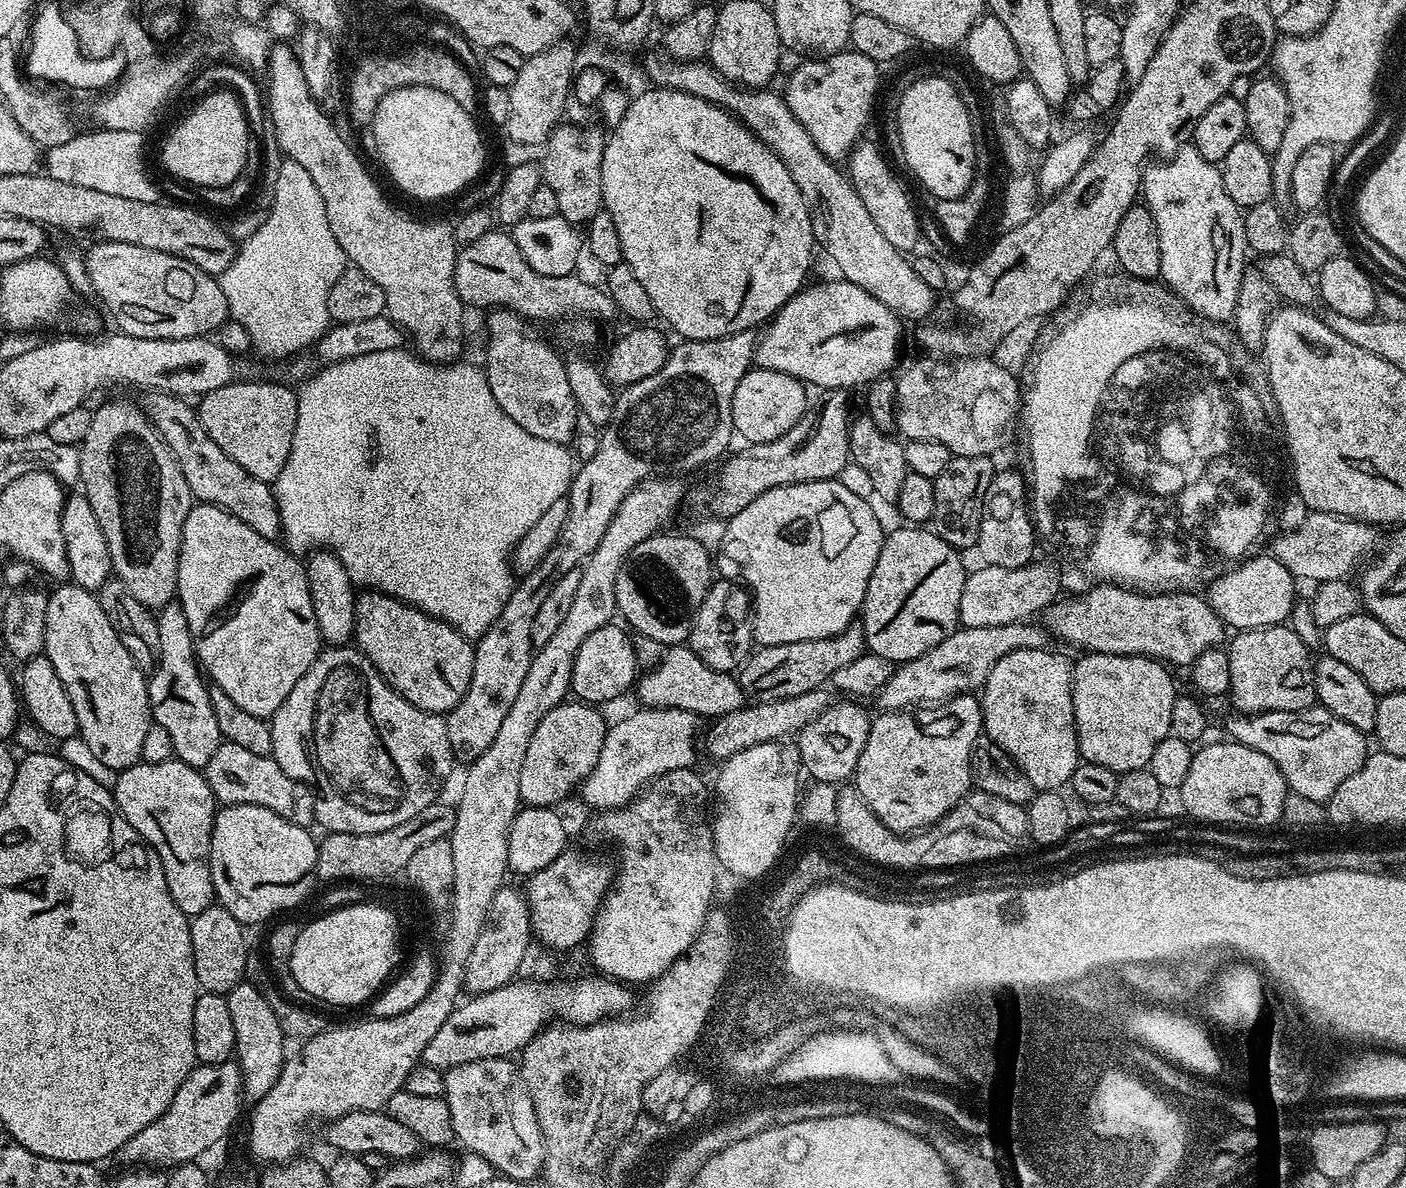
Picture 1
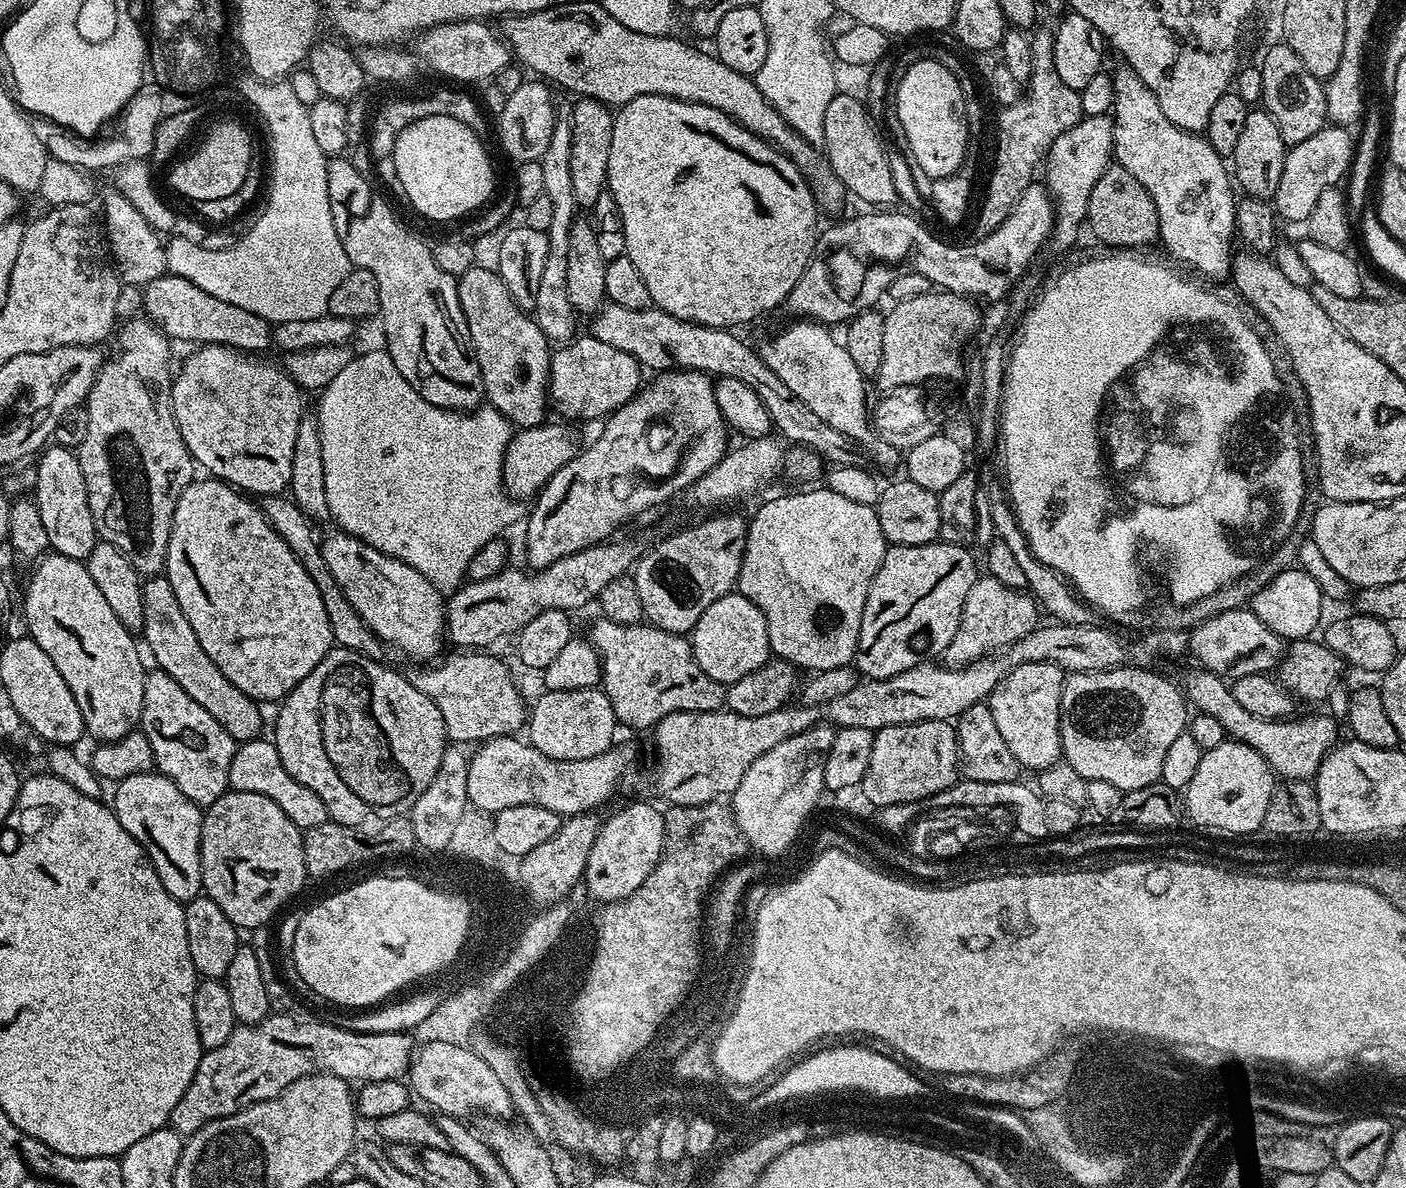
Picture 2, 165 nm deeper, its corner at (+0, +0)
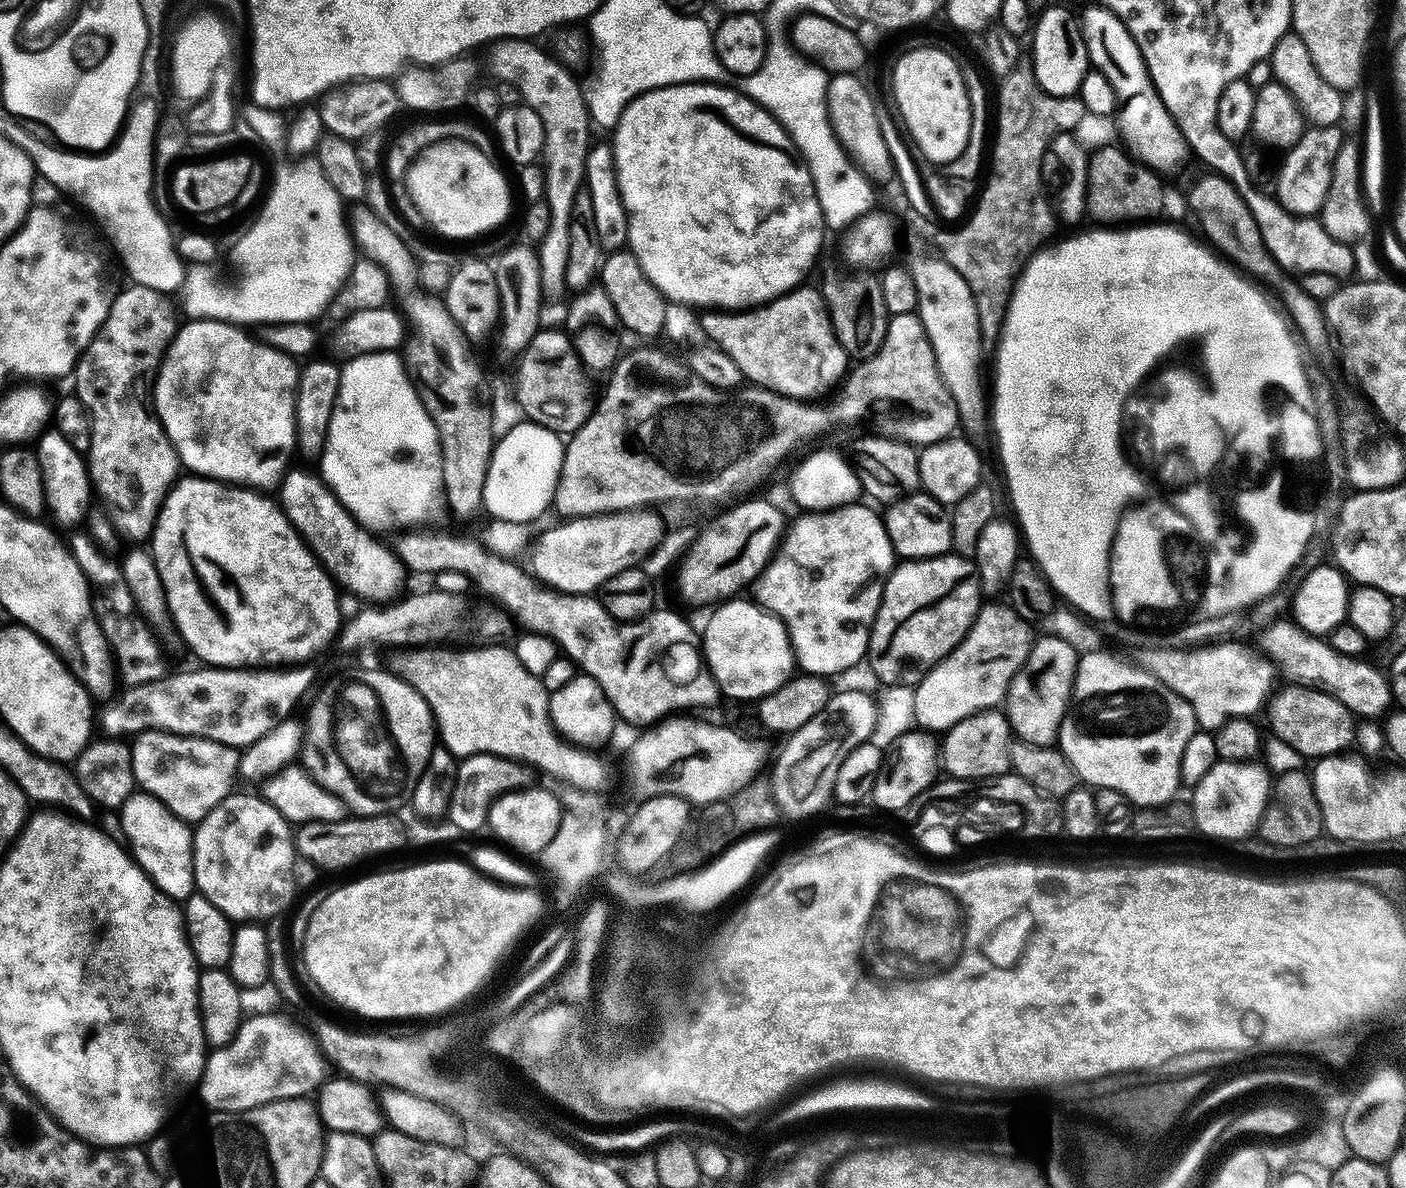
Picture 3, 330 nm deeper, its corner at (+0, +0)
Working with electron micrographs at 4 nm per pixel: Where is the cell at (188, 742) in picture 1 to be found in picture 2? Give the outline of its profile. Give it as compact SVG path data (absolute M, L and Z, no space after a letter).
M152 670L145 675L139 727L150 742L150 750L154 750L155 771L170 778L186 798L207 806L229 791L230 762L234 762L238 741L230 738L170 674Z

